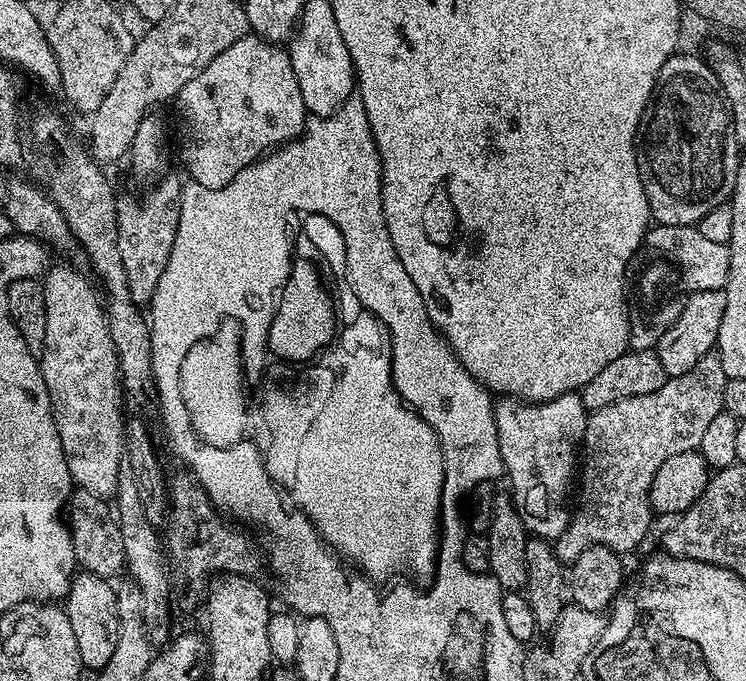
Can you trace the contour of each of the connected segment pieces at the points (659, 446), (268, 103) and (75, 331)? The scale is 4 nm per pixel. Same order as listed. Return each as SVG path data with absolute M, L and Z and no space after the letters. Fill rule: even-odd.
M714 354L704 356L696 363L690 366L690 370L686 370L686 374L678 374L677 376L669 376L662 386L658 386L658 390L654 390L654 394L638 394L638 398L622 398L622 402L610 402L610 406L602 406L596 412L591 413L585 422L585 432L582 441L582 463L578 468L578 486L580 482L580 501L575 501L574 511L571 513L571 520L565 528L565 532L554 540L556 549L556 557L561 562L571 562L578 558L578 554L582 554L582 550L586 550L590 546L606 546L610 550L627 554L632 552L644 539L648 536L648 527L654 519L654 511L651 506L650 494L651 482L654 480L654 474L657 473L659 466L665 462L666 458L671 455L680 454L682 451L690 451L699 449L702 442L702 433L706 431L706 426L712 419L714 414L724 411L724 403L722 402L722 390L729 380L728 375L722 370L722 362Z
M255 34L242 37L230 50L222 50L176 96L176 120L180 123L180 160L189 172L191 183L207 188L226 186L246 166L261 156L295 140L304 131L306 113L298 78L294 78L292 57L283 47L261 40Z
M60 264L49 267L42 277L46 298L46 346L38 357L40 373L50 394L52 417L58 426L58 438L66 458L66 466L72 475L75 487L90 490L90 494L111 497L116 491L116 482L122 474L120 455L126 448L126 418L120 414L122 385L120 383L120 363L116 357L116 347L110 338L108 317L97 289L80 272Z

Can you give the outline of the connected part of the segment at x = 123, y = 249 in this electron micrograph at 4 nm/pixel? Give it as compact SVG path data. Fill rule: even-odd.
M163 176L141 198L140 204L120 202L116 206L118 254L122 254L122 270L126 272L130 298L137 306L147 305L151 301L158 278L162 276L162 270L165 269L170 250L174 246L174 234L178 232L182 180L176 176Z

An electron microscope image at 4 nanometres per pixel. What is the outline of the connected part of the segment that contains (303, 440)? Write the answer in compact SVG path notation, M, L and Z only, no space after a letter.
M356 320L352 328L344 332L344 344L338 345L334 354L322 358L320 368L312 372L310 379L300 380L300 384L290 390L262 392L262 402L262 418L272 424L272 445L268 447L272 456L268 456L268 468L272 468L272 476L276 476L280 484L288 484L288 488L292 488L292 496L296 496L296 500L300 500L300 504L304 504L304 508L312 512L312 520L316 520L318 534L325 544L349 565L357 564L361 568L357 569L373 582L388 580L391 576L402 575L403 572L409 572L412 576L431 577L436 570L440 538L440 499L444 481L442 446L432 427L416 412L406 410L400 396L392 396L392 388L388 388L388 336L384 336L384 328L380 328L376 320Z

